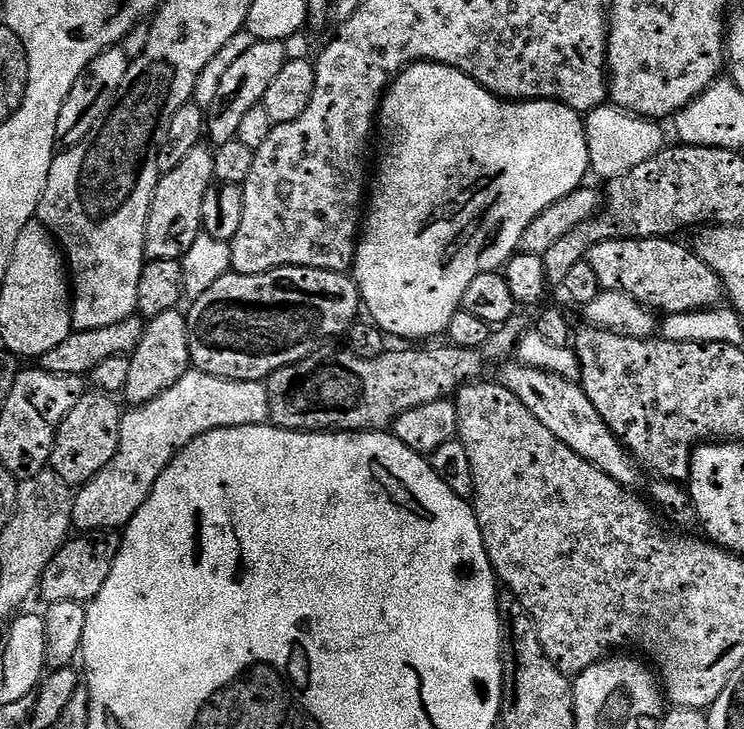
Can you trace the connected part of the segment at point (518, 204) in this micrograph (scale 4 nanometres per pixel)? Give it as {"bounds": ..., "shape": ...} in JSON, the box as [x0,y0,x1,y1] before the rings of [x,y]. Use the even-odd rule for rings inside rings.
{"bounds":[350,64,590,342],"shape":[[[412,64],[393,80],[380,102],[378,144],[379,140],[380,165],[374,168],[376,189],[373,192],[371,189],[366,204],[366,219],[356,242],[356,259],[352,261],[350,272],[360,291],[363,311],[372,315],[368,315],[371,323],[389,337],[408,340],[404,342],[428,342],[431,336],[443,337],[454,314],[462,308],[463,295],[466,290],[470,290],[470,282],[474,282],[478,274],[500,272],[517,255],[522,234],[526,234],[526,226],[530,226],[530,222],[534,222],[542,210],[554,206],[554,202],[578,190],[587,181],[584,179],[590,176],[590,154],[581,113],[556,100],[502,100],[493,92],[487,92],[473,76],[467,76],[448,64]]]}

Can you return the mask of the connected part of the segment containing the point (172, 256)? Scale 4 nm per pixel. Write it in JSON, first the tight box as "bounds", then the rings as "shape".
{"bounds":[145,145,215,261],"shape":[[[207,145],[194,147],[179,166],[163,173],[157,181],[151,212],[147,218],[145,257],[151,260],[181,261],[202,233],[202,202],[215,179],[214,154]]]}

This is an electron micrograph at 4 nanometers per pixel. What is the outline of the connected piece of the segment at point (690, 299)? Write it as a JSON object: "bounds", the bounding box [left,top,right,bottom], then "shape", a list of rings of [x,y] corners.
{"bounds":[586,238,726,316],"shape":[[[672,238],[603,240],[598,242],[598,246],[589,250],[586,261],[596,273],[603,291],[625,292],[630,294],[630,298],[643,304],[645,308],[649,310],[661,308],[661,313],[670,316],[683,312],[703,312],[715,309],[726,296],[724,284],[718,278],[718,274],[714,274],[714,270],[710,270],[710,266],[706,266],[704,259],[697,256],[691,247],[683,248],[682,245],[675,244]]]}

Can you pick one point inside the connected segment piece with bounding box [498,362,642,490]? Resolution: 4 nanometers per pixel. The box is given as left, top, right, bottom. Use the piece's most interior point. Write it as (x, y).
(559, 402)

